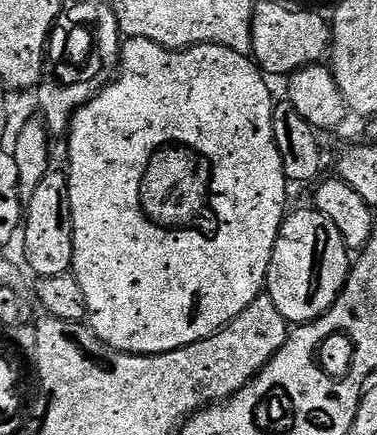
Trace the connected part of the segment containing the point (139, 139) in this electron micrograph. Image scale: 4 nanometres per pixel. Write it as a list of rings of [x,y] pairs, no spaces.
[[[142,37],[126,40],[121,47],[120,72],[113,81],[97,97],[89,99],[88,103],[81,106],[69,122],[69,198],[71,199],[71,211],[73,212],[73,268],[71,270],[76,277],[79,287],[83,287],[85,296],[85,308],[91,318],[91,328],[97,334],[98,339],[108,344],[111,348],[125,353],[166,353],[175,351],[179,347],[187,347],[196,341],[207,339],[218,329],[222,329],[228,321],[238,317],[256,297],[262,296],[269,280],[269,264],[273,248],[277,242],[277,236],[281,230],[281,223],[287,216],[285,209],[285,185],[287,178],[283,171],[283,159],[279,155],[279,147],[275,143],[275,131],[273,130],[273,106],[275,96],[269,90],[269,82],[261,67],[252,56],[240,53],[234,49],[228,49],[222,45],[191,45],[188,49],[165,49],[162,45],[151,43]]]

